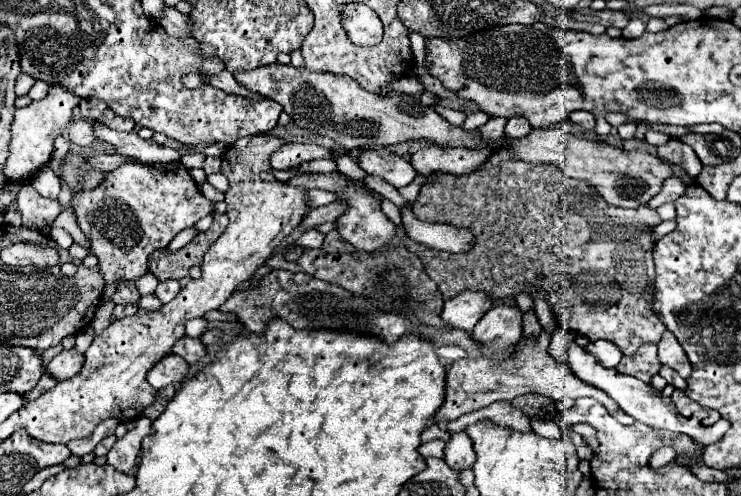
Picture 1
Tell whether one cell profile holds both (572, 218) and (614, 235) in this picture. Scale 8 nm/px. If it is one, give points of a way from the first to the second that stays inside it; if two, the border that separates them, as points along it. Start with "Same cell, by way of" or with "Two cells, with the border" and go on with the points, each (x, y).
Same cell, by way of (594, 229)

